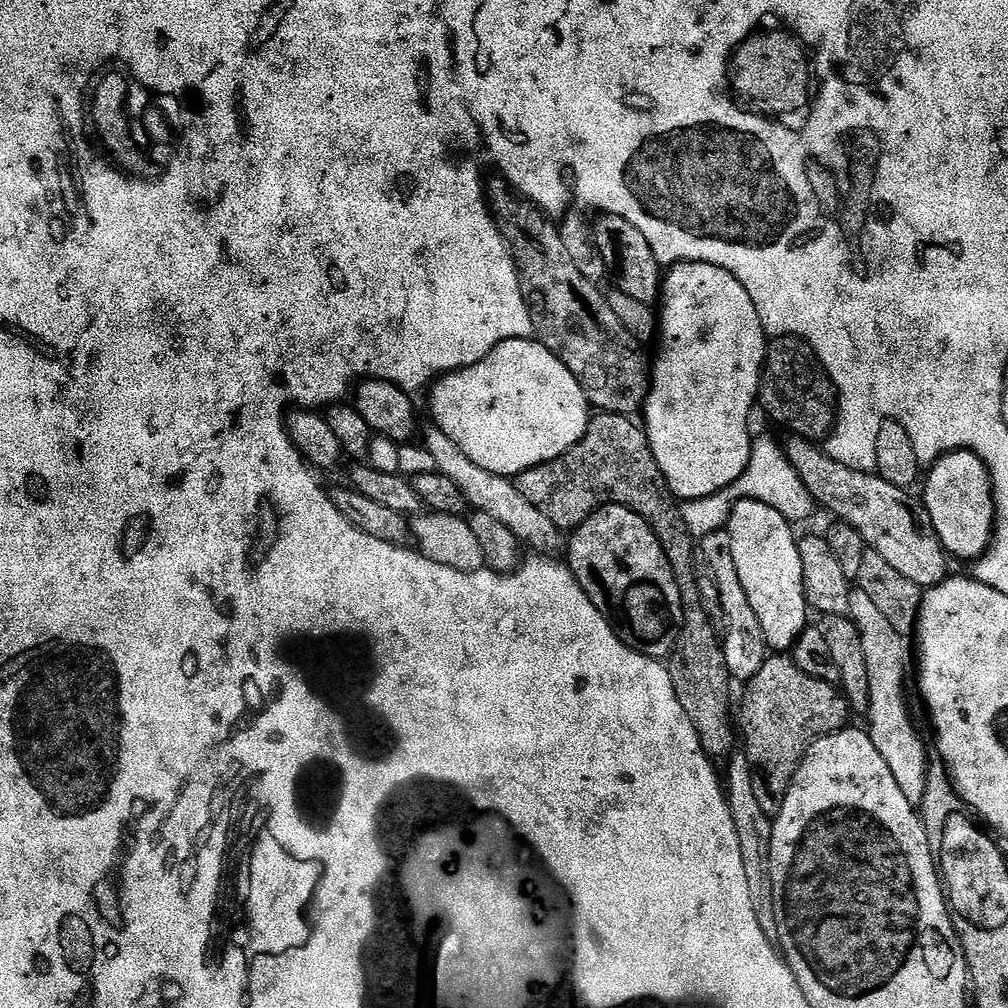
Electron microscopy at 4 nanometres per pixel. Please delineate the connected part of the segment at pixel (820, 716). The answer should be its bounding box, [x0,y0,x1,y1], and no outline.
[738,654,850,818]

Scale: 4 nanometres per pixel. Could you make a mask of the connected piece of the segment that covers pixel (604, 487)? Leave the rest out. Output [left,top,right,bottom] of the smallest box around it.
[514,411,734,758]

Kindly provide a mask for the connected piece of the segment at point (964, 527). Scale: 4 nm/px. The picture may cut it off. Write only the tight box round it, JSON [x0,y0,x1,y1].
[922,450,996,562]

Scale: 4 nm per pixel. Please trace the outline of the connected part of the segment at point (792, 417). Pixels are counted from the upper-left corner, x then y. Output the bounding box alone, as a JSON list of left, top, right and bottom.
[758,336,838,442]

